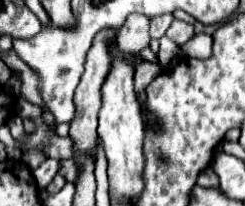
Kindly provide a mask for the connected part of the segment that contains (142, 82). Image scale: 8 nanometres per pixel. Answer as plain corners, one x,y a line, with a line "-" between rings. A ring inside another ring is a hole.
134,59
134,89
136,89
140,103
146,99
146,87
158,77
160,71
162,69
156,63
146,63
142,59

